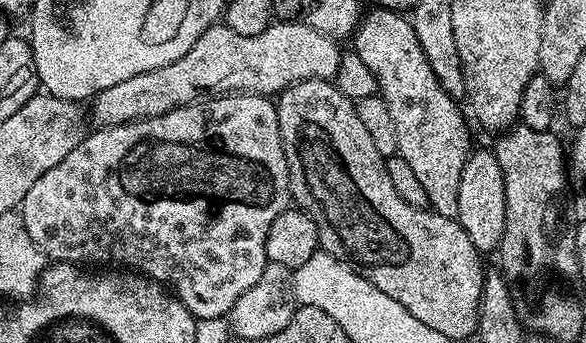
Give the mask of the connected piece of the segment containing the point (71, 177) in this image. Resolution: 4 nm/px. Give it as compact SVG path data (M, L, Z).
M223 94L211 96L203 101L194 102L191 106L181 106L172 112L164 112L164 116L142 118L138 122L125 122L119 126L94 128L82 141L56 164L56 168L48 168L28 196L24 196L20 213L24 220L24 228L28 228L28 236L42 249L47 259L54 262L103 262L106 268L129 268L145 277L153 278L169 288L179 300L192 312L195 320L202 318L222 318L229 315L230 309L260 280L260 272L266 267L266 241L268 228L272 228L272 220L280 216L291 205L290 169L284 156L284 148L280 140L280 124L278 123L277 105L269 97L260 94Z

